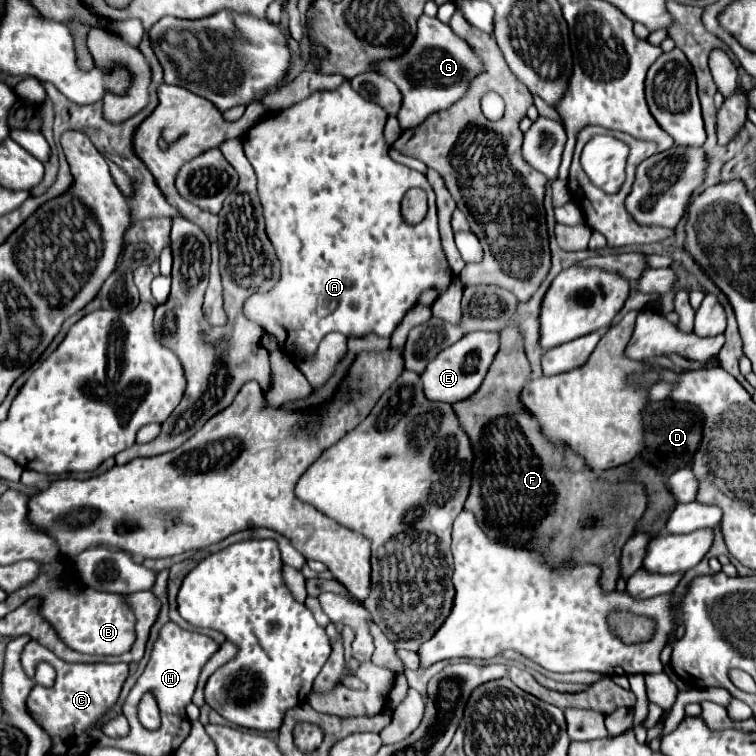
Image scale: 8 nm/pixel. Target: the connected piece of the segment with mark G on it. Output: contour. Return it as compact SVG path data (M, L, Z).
M424 14L418 20L418 34L410 50L400 58L380 62L378 68L380 70L376 72L390 78L404 96L398 120L400 126L408 130L412 126L420 126L420 122L424 122L432 112L450 108L454 102L458 102L466 94L472 78L482 74L484 66L472 46L468 46L464 38L456 36L448 24Z

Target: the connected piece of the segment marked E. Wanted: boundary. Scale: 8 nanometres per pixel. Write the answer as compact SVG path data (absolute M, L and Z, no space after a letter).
M470 332L462 336L456 344L442 350L422 372L422 386L426 398L434 402L460 402L464 398L470 398L472 392L476 392L498 352L500 336L496 332Z

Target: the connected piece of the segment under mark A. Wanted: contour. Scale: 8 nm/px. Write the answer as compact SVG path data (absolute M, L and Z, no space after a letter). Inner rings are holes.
M346 80L340 88L336 90L324 90L324 92L316 92L310 98L280 110L276 114L272 114L270 118L266 118L264 122L260 122L258 126L254 126L248 136L244 138L244 152L250 160L250 164L256 170L258 176L258 196L260 202L264 206L264 218L266 218L266 232L270 242L276 248L276 254L280 258L282 264L282 278L280 282L274 286L272 292L268 294L252 294L246 300L244 312L248 318L260 322L264 326L264 330L268 334L272 334L280 348L284 352L292 352L292 350L302 350L304 354L314 354L318 348L318 342L328 334L328 332L340 332L344 336L364 336L370 332L376 332L378 336L390 336L394 332L394 328L400 324L400 320L404 318L404 314L416 304L418 296L426 290L426 288L438 288L438 292L444 292L448 288L448 284L452 282L452 272L448 268L446 256L442 252L440 246L440 234L438 234L438 218L436 218L436 204L434 204L434 190L430 188L428 180L424 174L410 170L402 164L396 164L390 156L388 156L388 144L384 140L384 124L386 124L388 114L384 114L384 110L380 110L380 106L376 106L376 102L368 102L364 98L360 98L360 94L356 94L350 86L350 82ZM410 188L422 188L428 194L428 212L426 218L416 224L410 226L402 220L400 216L400 198L404 196L404 192L408 192Z

